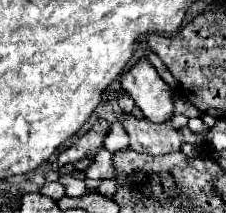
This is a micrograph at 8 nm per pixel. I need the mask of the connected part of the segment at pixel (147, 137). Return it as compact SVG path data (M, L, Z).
M122 113L118 117L122 127L126 129L126 135L130 139L130 145L138 153L148 155L166 155L180 149L182 133L176 131L170 123L150 123L146 119L136 119L132 113Z

